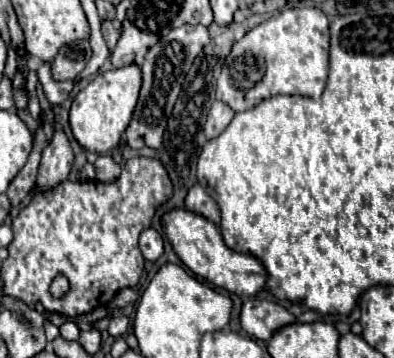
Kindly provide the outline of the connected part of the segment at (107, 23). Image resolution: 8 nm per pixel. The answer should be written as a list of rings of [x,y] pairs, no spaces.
[[[103,20],[101,32],[103,32],[103,38],[107,42],[107,48],[113,48],[117,44],[117,40],[119,40],[119,28],[121,28],[119,20]]]

